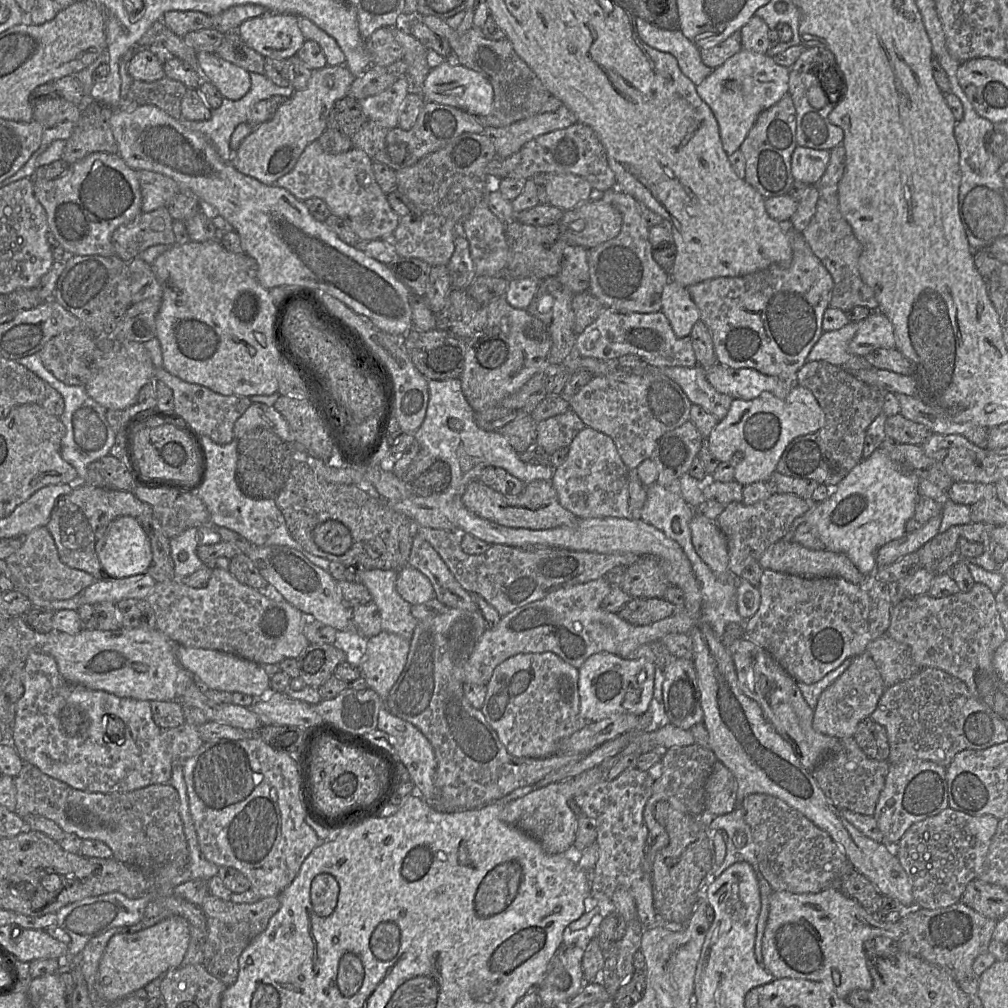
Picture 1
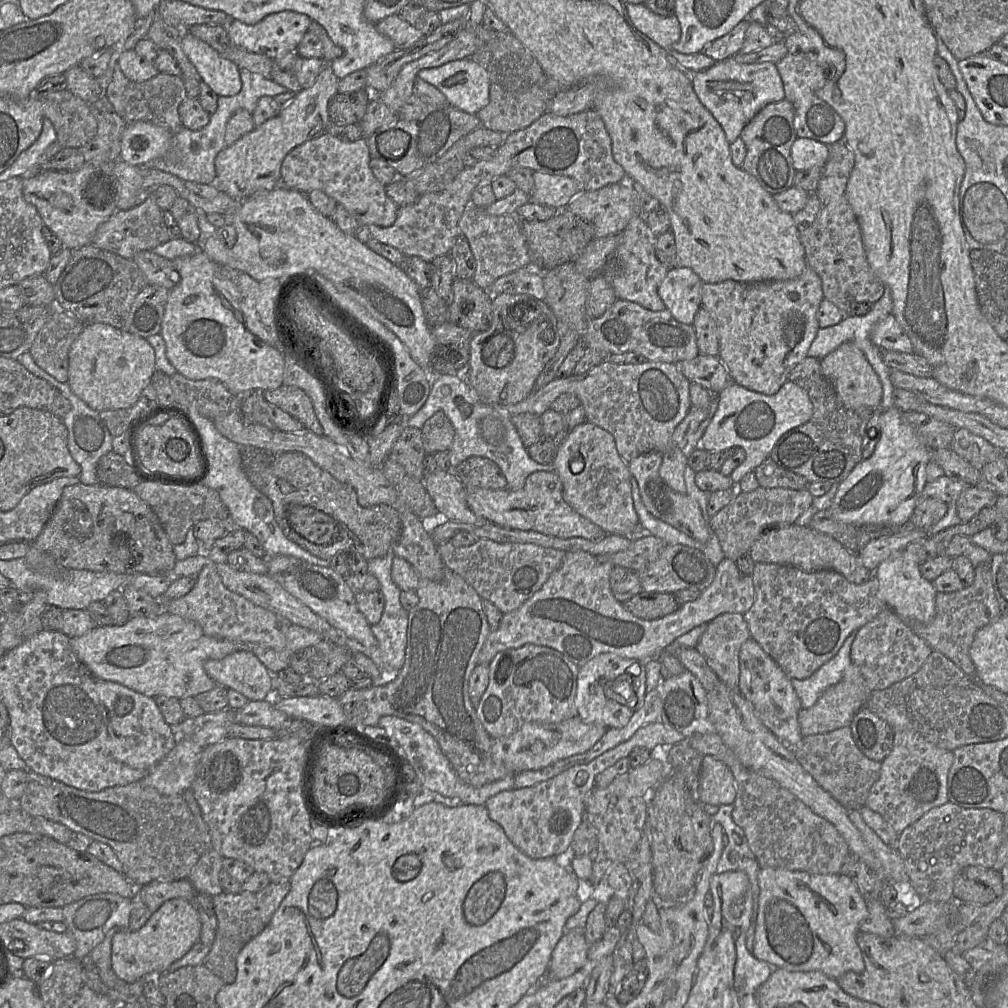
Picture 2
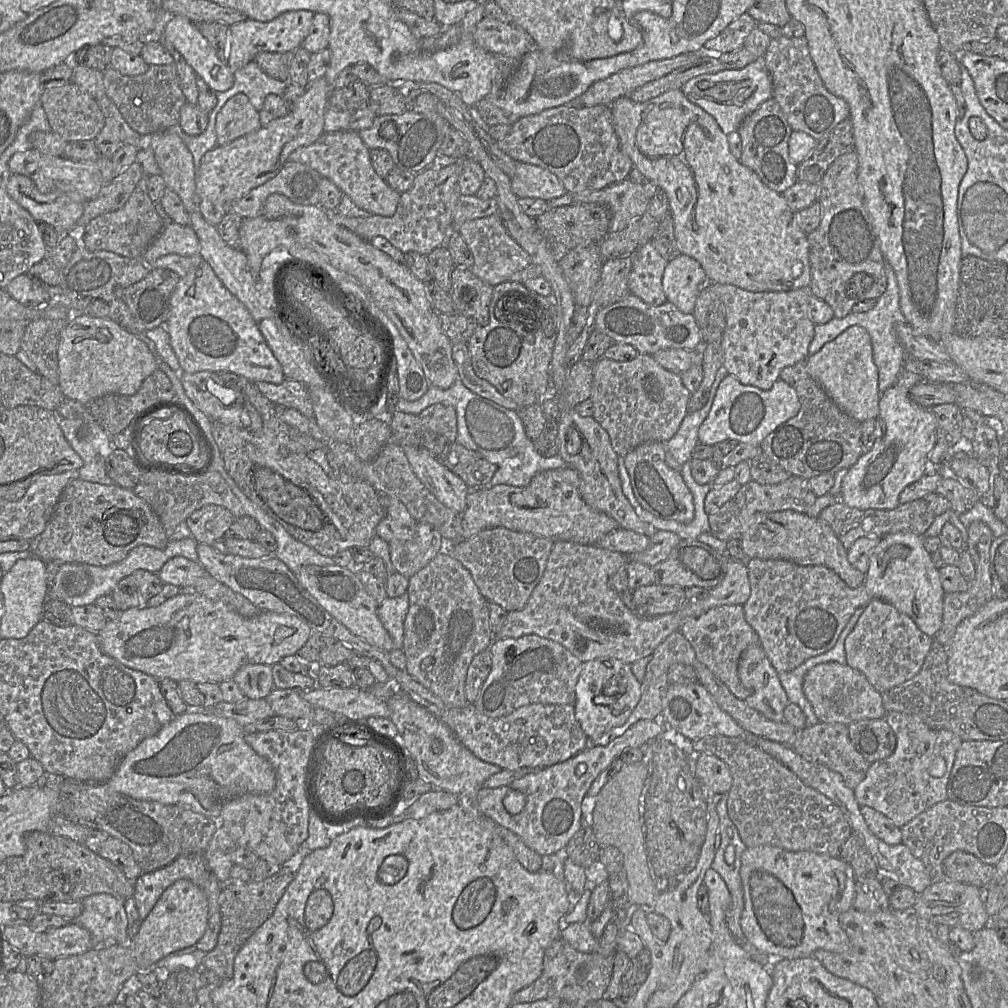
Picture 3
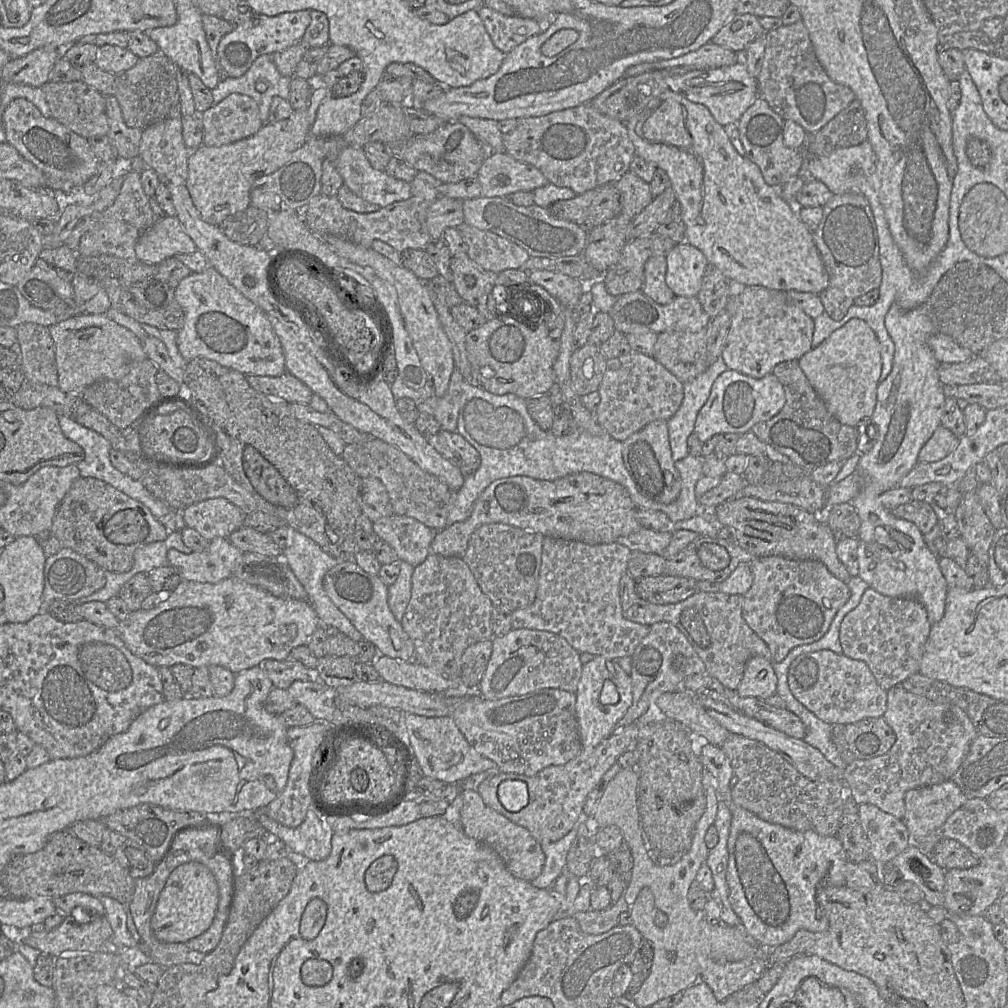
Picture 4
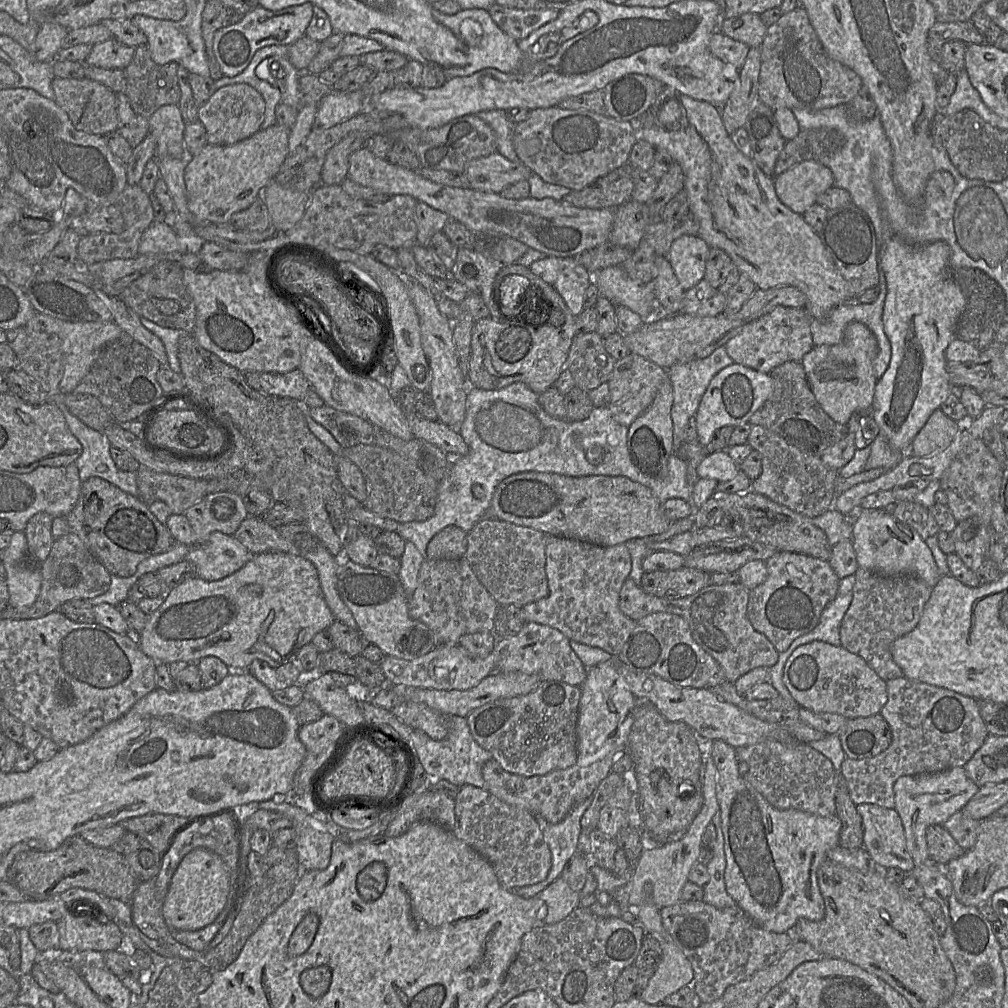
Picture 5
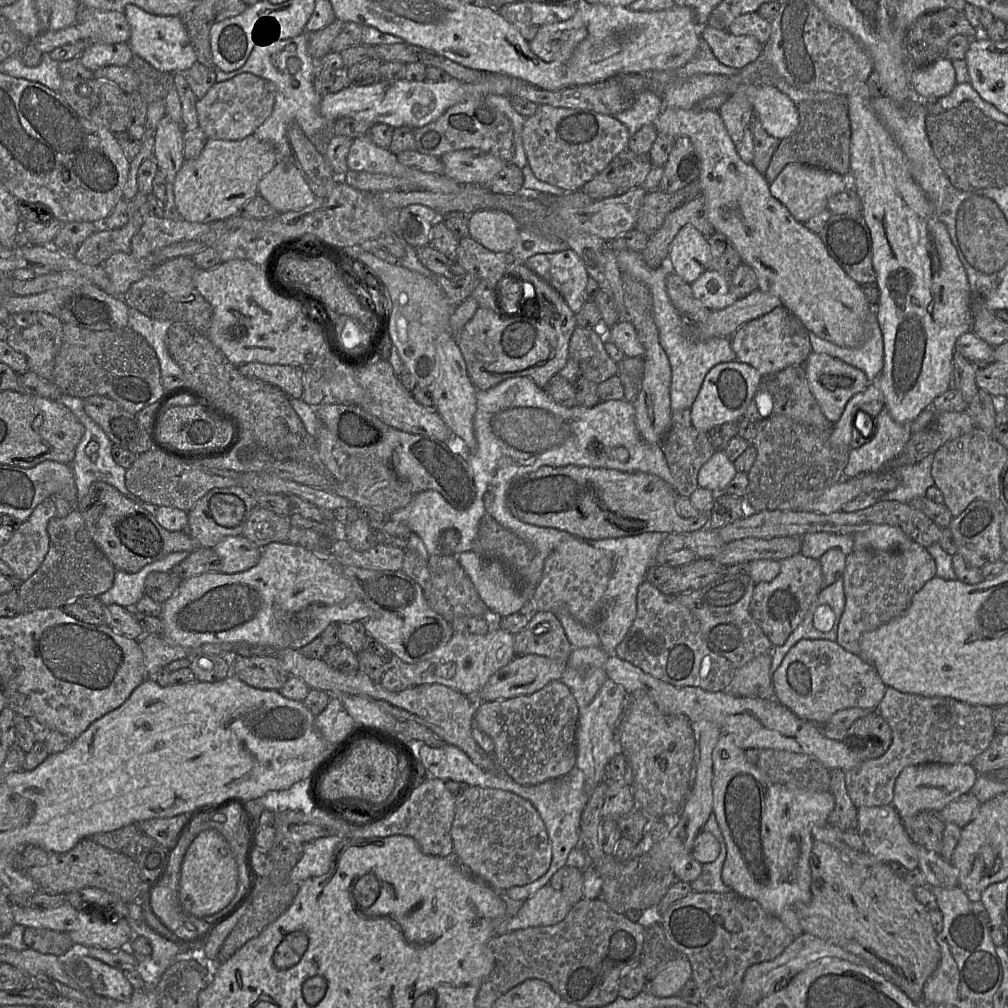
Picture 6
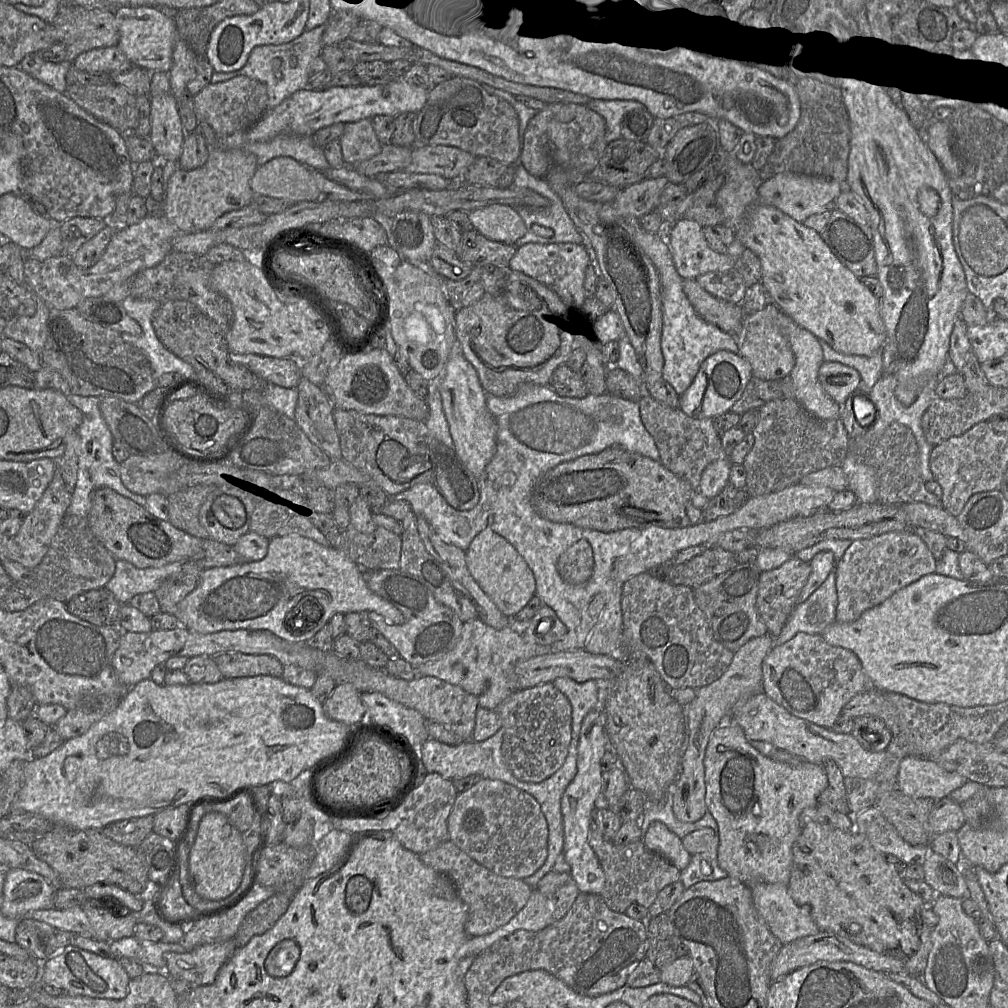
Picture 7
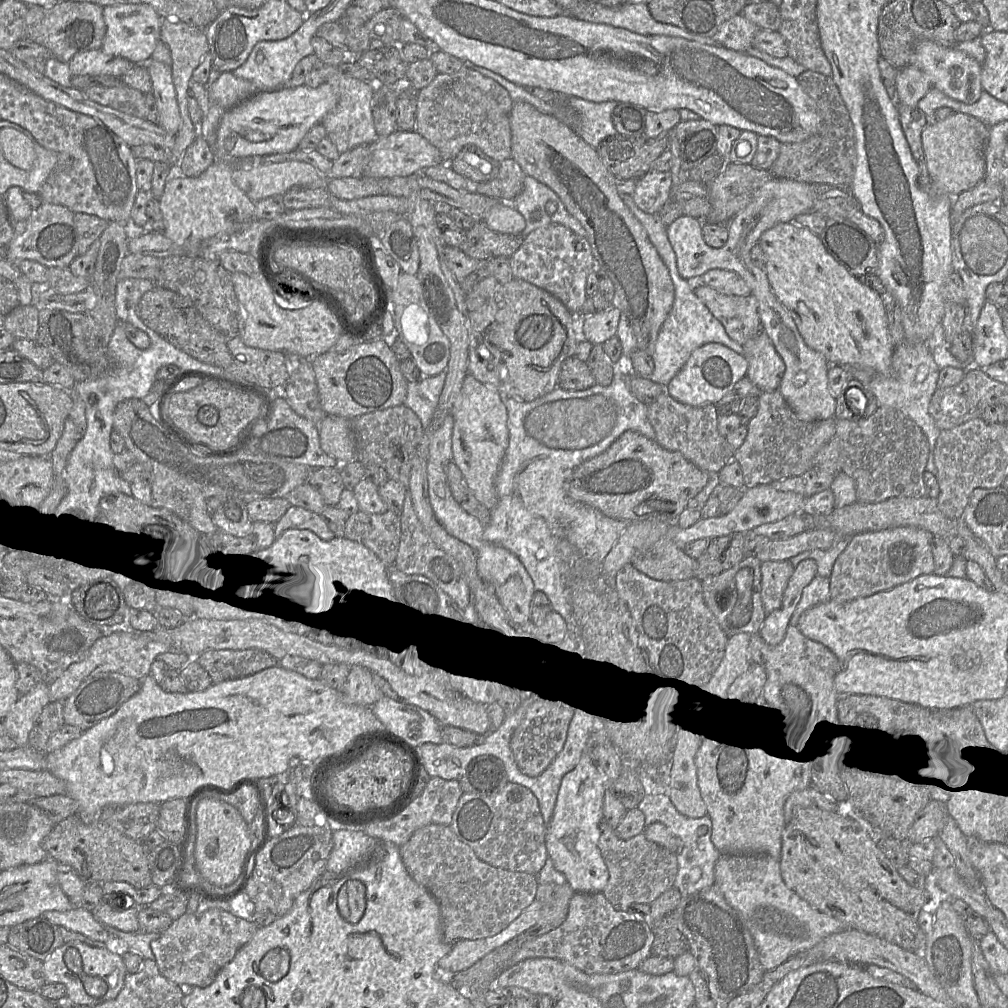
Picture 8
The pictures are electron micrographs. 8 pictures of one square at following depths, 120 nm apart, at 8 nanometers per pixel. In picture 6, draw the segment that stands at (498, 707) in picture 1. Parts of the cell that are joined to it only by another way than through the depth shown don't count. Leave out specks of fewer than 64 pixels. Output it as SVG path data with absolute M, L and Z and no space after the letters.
M536 612L527 626L514 635L516 656L537 654L566 663L572 650L563 626L552 612Z

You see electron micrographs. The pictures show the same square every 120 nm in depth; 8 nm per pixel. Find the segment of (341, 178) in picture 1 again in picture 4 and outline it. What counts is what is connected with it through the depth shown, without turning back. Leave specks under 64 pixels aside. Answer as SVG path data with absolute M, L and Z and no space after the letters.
M339 137L328 138L326 158L333 161L343 178L344 184L354 194L366 202L378 205L380 208L410 198L411 184L388 175L386 171L374 169L368 161L363 148L346 145Z

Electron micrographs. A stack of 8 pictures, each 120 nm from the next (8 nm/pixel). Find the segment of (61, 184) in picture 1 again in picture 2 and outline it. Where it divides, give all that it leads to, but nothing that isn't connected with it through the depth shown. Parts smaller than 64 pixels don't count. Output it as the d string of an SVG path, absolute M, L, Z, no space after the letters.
M89 162L74 171L42 170L23 174L23 196L38 211L43 224L62 242L63 248L74 250L91 244L97 228L117 211L114 162Z

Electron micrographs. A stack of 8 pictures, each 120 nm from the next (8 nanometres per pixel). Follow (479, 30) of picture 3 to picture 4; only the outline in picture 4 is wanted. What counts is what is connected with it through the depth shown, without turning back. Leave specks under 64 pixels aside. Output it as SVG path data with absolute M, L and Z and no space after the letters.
M485 5L478 9L478 13L493 44L505 54L528 38L545 31L550 21L538 21L517 14L506 16Z

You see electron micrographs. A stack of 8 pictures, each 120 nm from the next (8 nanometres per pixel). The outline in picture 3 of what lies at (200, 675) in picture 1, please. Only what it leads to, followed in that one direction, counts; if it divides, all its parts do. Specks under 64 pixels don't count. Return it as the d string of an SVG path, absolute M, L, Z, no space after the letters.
M245 664L233 677L248 699L265 699L275 688L270 665Z

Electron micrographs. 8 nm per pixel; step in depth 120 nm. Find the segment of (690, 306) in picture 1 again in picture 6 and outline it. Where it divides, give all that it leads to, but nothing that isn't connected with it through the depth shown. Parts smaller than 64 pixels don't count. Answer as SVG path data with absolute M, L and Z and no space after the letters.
M685 225L674 237L669 249L671 272L692 284L710 269L711 253L707 237L694 226Z

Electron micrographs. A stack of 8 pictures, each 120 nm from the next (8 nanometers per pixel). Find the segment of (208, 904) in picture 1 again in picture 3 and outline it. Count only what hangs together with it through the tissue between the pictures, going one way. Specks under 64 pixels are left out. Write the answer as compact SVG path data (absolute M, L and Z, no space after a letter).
M282 865L271 877L261 881L243 882L229 880L223 885L219 897L221 908L221 929L216 946L206 953L202 967L214 972L220 979L231 979L234 974L234 960L246 941L272 915L278 901L295 876L294 865Z

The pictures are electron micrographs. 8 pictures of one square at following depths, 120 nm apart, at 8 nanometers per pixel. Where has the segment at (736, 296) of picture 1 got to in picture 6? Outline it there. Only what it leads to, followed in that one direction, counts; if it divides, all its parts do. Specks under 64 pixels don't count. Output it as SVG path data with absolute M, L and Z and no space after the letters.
M779 306L741 325L729 339L738 361L749 364L760 375L766 375L789 366L803 365L812 352L808 333L797 316Z

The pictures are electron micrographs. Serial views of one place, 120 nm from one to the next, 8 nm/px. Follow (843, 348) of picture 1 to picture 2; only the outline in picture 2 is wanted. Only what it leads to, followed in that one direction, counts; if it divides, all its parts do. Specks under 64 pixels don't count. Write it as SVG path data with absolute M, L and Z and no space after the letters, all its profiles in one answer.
M885 286L882 297L872 305L871 310L866 315L852 317L844 316L843 320L836 325L827 328L819 328L817 331L817 335L807 352L807 355L809 357L822 359L845 342L852 342L853 344L855 344L860 350L864 352L869 363L880 378L882 384L882 402L879 410L885 410L893 406L893 392L895 390L895 387L890 380L892 370L884 363L882 358L882 350L872 343L870 334L874 326L879 321L892 314L892 309L893 299L891 290L889 287Z

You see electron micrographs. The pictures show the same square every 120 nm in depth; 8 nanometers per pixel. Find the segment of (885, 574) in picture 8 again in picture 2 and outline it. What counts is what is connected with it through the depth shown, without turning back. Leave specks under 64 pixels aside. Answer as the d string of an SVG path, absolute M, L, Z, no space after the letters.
M889 607L883 609L872 621L856 632L851 645L851 662L857 666L872 691L884 690L915 674L932 653L930 645L917 636L912 629Z

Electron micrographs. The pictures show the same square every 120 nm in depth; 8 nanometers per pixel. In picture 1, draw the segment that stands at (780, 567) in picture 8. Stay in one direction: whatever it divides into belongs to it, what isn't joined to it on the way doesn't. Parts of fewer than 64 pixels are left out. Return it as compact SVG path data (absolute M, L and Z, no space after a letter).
M765 569L758 590L761 595L760 607L754 616L747 620L745 637L743 638L752 641L766 650L796 682L808 685L822 679L827 673L840 666L845 659L863 654L870 642L887 633L890 626L891 609L894 605L890 596L888 583L881 582L874 574L867 576L864 582L855 584L839 577L804 578Z

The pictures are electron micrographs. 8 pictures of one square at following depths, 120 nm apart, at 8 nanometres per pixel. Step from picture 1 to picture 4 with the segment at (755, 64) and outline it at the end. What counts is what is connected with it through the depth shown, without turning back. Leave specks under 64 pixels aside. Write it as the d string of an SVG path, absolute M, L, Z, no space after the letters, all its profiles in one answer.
M743 61L731 66L694 69L682 75L665 77L669 89L687 100L709 109L721 126L737 123L758 97L758 81L752 77Z

